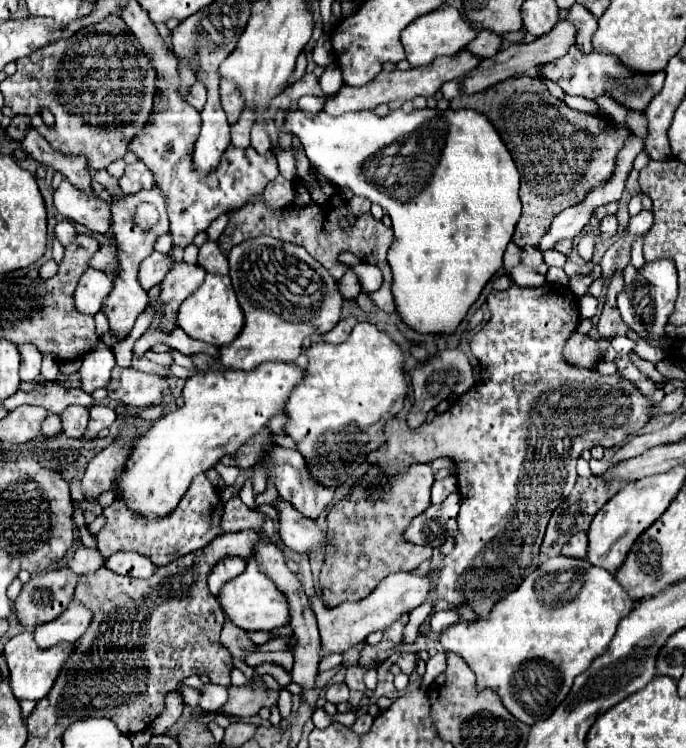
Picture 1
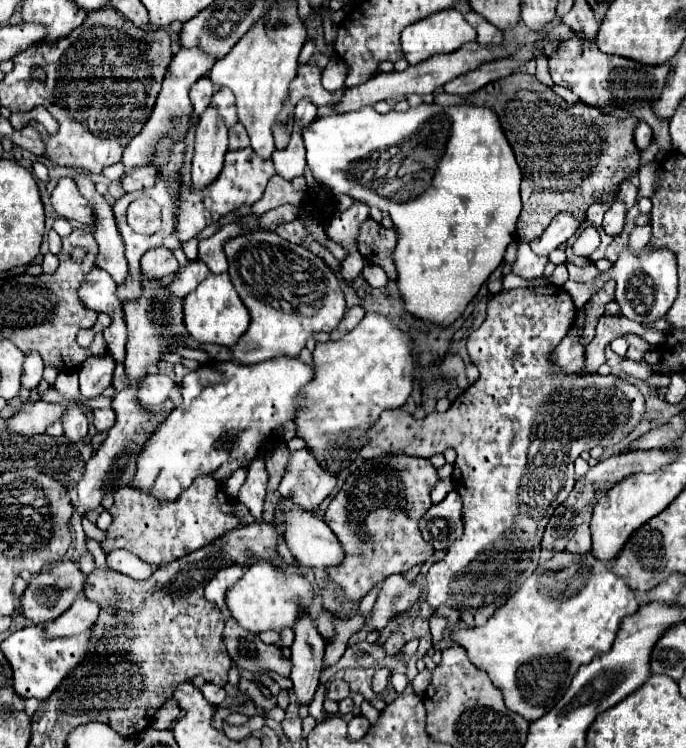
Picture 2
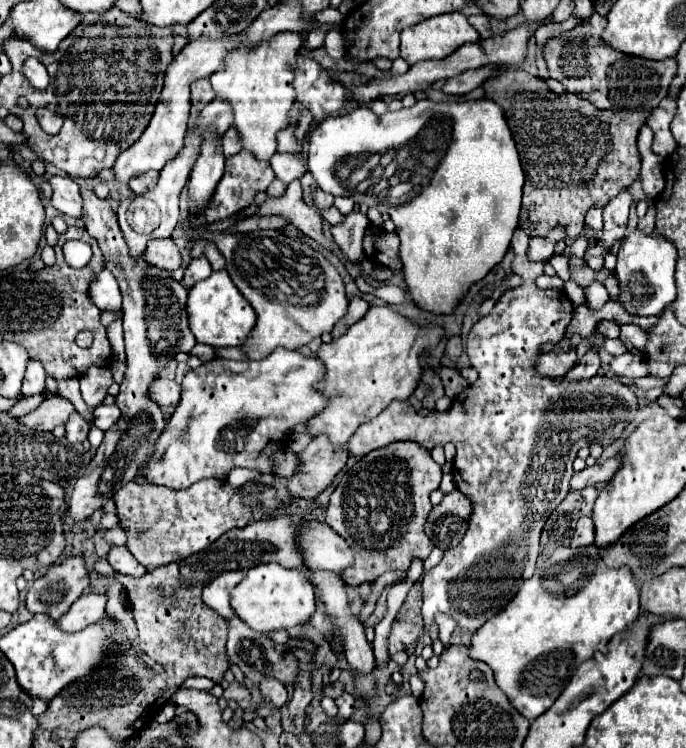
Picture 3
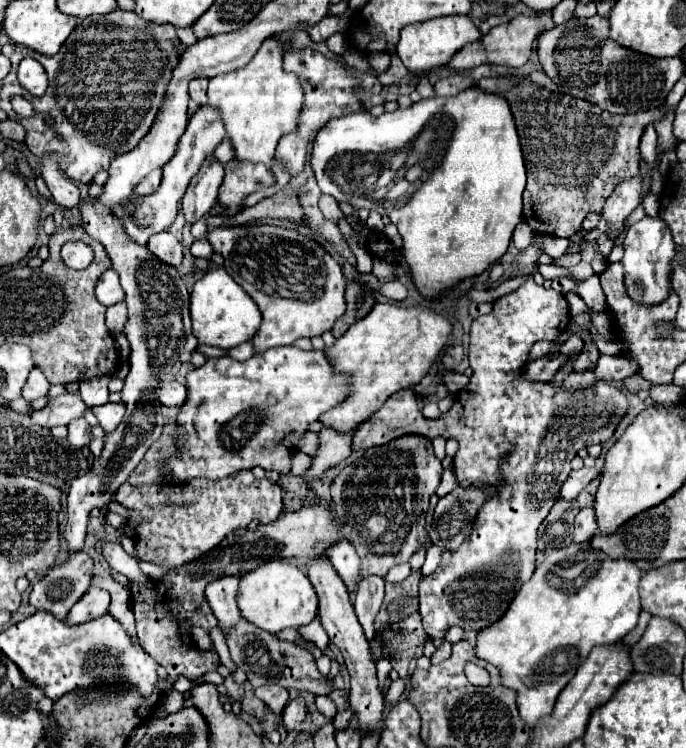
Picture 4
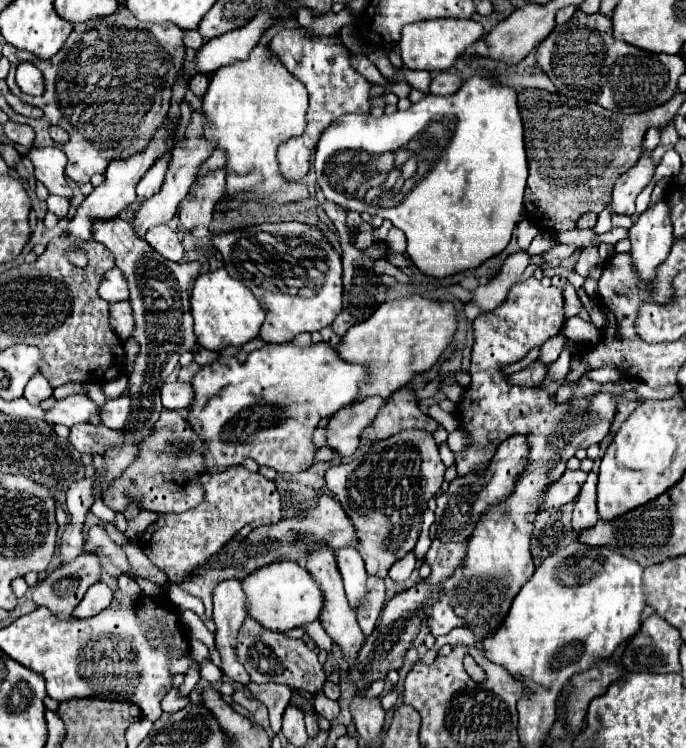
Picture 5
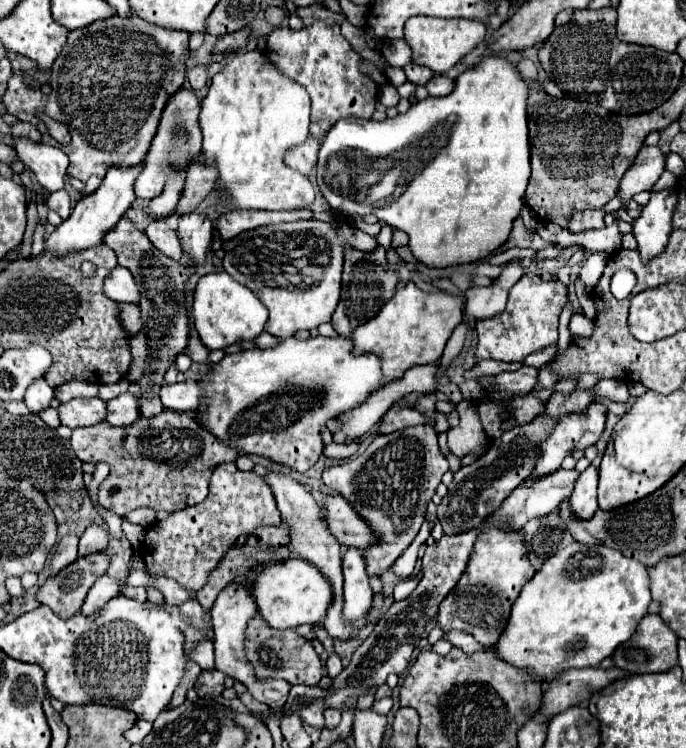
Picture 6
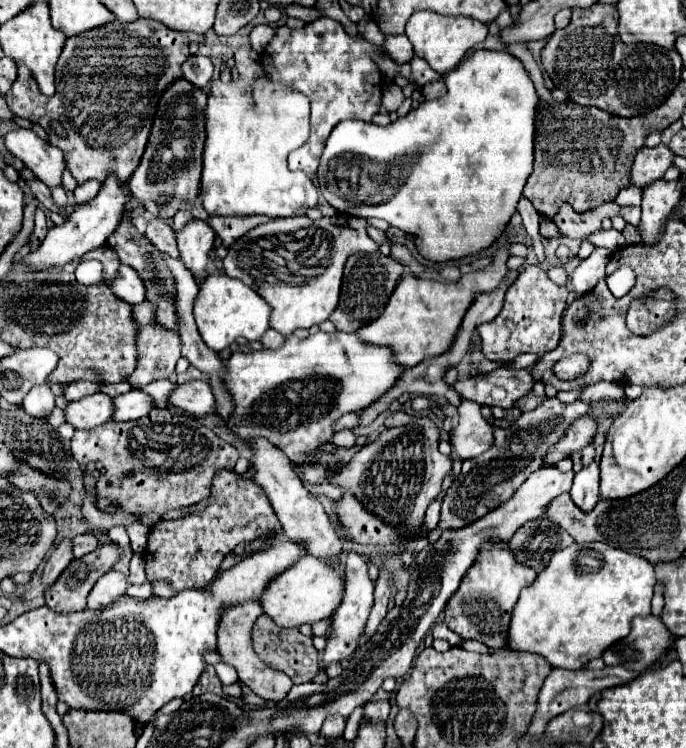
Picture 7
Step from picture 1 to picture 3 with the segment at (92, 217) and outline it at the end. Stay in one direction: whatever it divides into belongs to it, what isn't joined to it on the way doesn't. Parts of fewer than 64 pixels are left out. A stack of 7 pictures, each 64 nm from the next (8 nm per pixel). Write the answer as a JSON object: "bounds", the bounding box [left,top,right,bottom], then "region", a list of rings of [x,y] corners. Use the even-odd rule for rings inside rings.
{"bounds":[50,176,82,218],"region":[[[54,176],[50,178],[52,184],[52,206],[66,216],[72,218],[80,218],[82,216],[82,196],[80,196],[80,188],[76,184],[76,180],[70,180],[68,176]]]}

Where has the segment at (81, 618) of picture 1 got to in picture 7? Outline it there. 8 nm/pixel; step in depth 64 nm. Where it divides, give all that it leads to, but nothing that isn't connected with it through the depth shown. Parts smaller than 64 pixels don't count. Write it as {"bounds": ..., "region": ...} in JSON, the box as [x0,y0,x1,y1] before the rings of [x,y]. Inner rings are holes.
{"bounds":[88,572,126,610],"region":[[[106,572],[92,588],[92,592],[88,594],[88,610],[100,610],[104,606],[108,606],[110,602],[116,600],[116,596],[122,596],[126,592],[126,576],[120,572]]]}

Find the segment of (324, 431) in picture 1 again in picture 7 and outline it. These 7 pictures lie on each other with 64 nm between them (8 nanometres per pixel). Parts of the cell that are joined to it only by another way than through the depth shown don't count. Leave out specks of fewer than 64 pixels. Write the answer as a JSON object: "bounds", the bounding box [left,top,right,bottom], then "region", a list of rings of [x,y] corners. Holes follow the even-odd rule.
{"bounds":[356,244,510,368],"region":[[[506,244],[502,250],[498,250],[494,256],[494,262],[490,266],[486,266],[484,270],[474,272],[474,274],[464,274],[460,278],[460,282],[456,282],[456,284],[452,284],[452,282],[440,284],[434,280],[420,280],[416,276],[404,276],[398,282],[394,294],[390,296],[386,310],[372,324],[360,328],[356,334],[360,336],[360,340],[364,340],[368,344],[390,348],[396,364],[400,364],[404,368],[412,368],[412,366],[420,364],[424,358],[444,354],[448,350],[458,326],[462,324],[462,318],[464,318],[466,310],[470,308],[474,294],[492,292],[506,276],[508,248],[510,248],[510,244]]]}

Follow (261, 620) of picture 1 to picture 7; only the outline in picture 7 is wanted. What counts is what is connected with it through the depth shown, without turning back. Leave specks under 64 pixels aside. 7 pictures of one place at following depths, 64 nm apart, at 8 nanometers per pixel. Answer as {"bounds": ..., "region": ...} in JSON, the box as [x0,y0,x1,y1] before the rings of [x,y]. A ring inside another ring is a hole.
{"bounds":[260,556,344,628],"region":[[[302,556],[288,572],[282,572],[268,584],[260,604],[264,614],[268,614],[280,628],[298,628],[302,624],[314,624],[330,618],[342,602],[344,594],[344,564],[330,564],[322,558]]]}

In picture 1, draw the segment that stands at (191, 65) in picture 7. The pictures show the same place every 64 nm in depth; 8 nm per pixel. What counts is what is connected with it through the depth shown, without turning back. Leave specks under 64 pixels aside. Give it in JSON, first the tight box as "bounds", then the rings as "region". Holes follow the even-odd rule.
{"bounds":[186,82,206,110],"region":[[[196,82],[196,84],[192,84],[192,86],[188,88],[188,98],[186,98],[186,102],[188,102],[190,106],[194,106],[196,110],[202,110],[202,108],[204,108],[204,104],[206,104],[206,88],[204,88],[202,82]]]}

